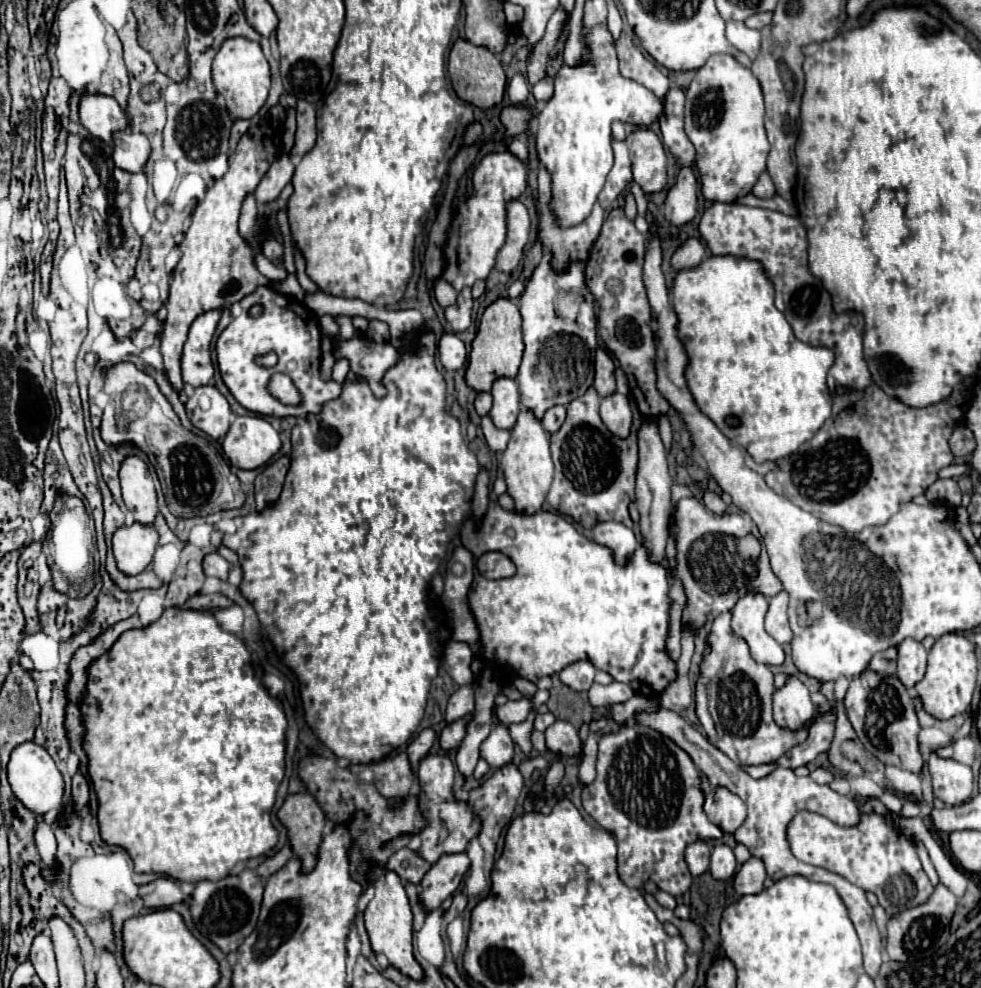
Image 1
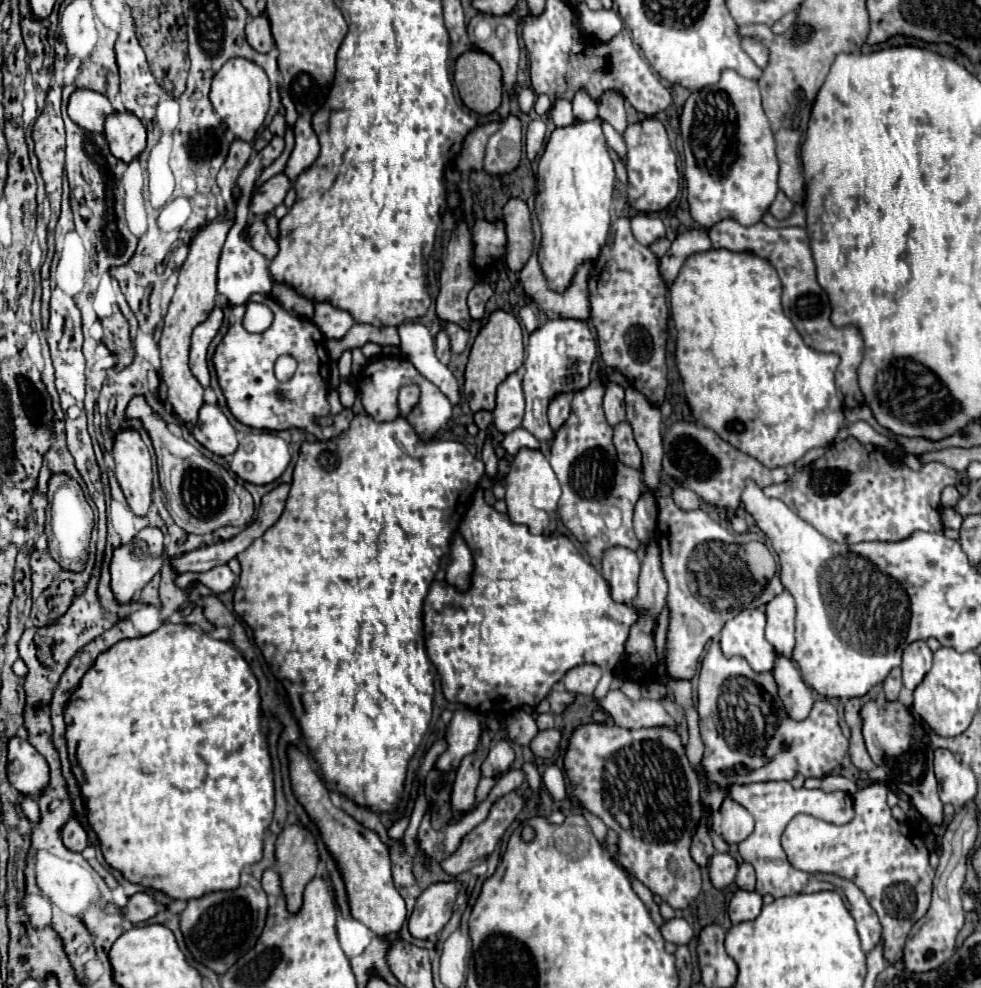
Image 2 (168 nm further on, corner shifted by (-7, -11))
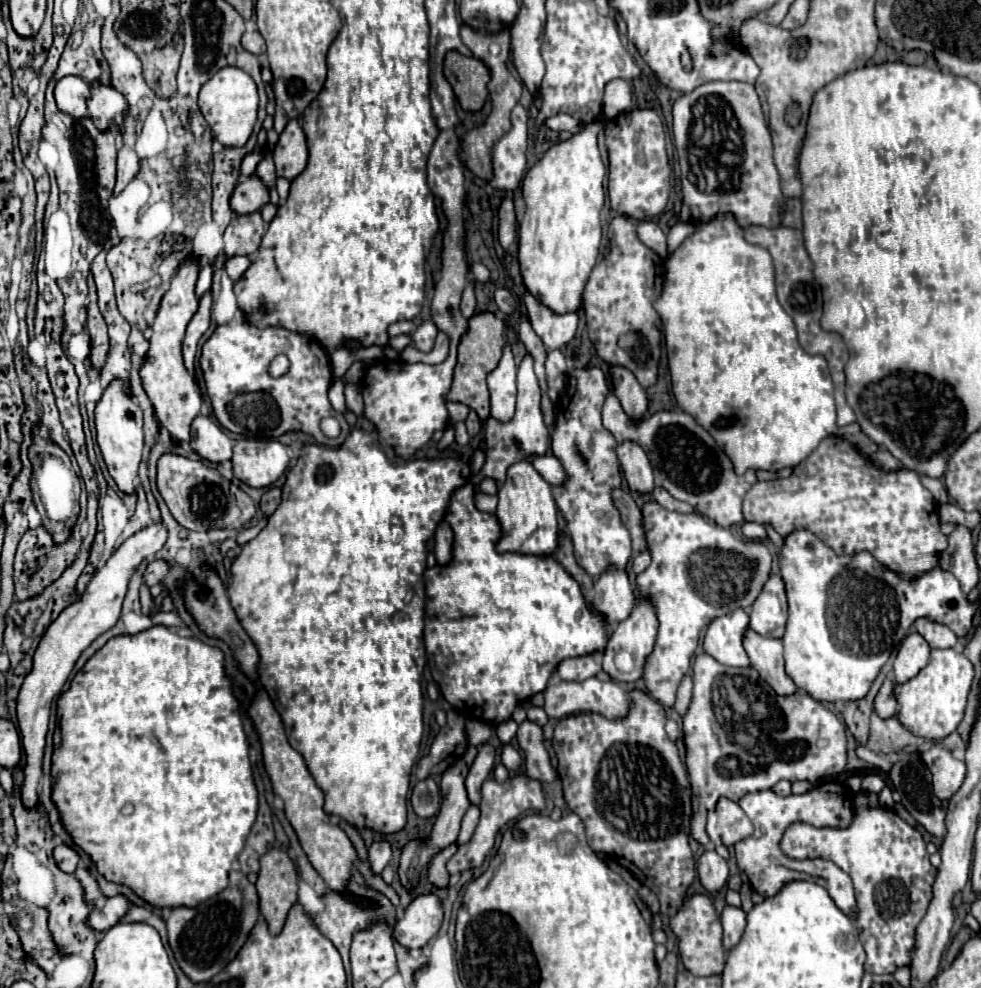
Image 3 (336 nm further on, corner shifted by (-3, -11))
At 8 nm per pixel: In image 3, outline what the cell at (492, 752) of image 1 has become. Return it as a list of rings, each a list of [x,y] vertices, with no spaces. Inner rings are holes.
[[[485,743],[479,748],[479,754],[465,780],[465,788],[467,788],[471,804],[481,802],[481,784],[489,778],[489,774],[493,772],[493,766],[495,766],[495,750],[491,744]]]

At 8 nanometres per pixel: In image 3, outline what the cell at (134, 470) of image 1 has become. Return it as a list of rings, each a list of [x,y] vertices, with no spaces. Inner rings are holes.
[[[115,378],[103,392],[103,396],[97,402],[95,408],[95,430],[97,430],[97,444],[101,448],[103,460],[107,464],[107,470],[119,490],[131,494],[135,492],[137,482],[137,468],[141,462],[141,450],[143,450],[143,412],[139,404],[133,400],[133,396],[127,392],[127,384],[119,378]]]

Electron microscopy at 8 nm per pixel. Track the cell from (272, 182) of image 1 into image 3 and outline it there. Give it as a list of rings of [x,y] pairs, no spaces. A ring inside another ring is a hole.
[[[257,176],[239,182],[231,194],[231,210],[235,214],[251,214],[261,210],[269,202],[269,192]]]

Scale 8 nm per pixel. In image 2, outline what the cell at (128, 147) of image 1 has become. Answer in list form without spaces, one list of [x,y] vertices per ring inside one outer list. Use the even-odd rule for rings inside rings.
[[[129,112],[113,114],[109,120],[105,120],[105,138],[109,142],[111,154],[125,164],[137,160],[147,146],[145,126]]]

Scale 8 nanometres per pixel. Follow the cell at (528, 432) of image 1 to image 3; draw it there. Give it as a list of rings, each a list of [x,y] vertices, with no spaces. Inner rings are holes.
[[[515,462],[507,470],[507,480],[497,492],[497,520],[501,526],[501,538],[497,540],[499,552],[517,552],[533,556],[551,556],[557,548],[557,506],[551,494],[551,486],[539,476],[531,462]]]

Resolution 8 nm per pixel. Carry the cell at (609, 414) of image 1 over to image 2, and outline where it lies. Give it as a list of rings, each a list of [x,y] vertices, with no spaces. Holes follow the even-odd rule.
[[[619,422],[613,426],[613,444],[623,464],[631,468],[641,468],[641,450],[635,444],[633,428],[629,422]]]

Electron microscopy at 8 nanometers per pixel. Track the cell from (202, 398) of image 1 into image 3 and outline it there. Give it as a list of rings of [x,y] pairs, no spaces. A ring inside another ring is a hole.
[[[197,416],[191,424],[191,448],[209,462],[231,460],[233,440],[209,418]]]

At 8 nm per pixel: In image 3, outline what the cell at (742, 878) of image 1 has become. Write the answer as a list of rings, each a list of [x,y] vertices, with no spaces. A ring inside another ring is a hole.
[[[725,906],[723,914],[721,914],[721,924],[723,924],[723,948],[727,954],[743,936],[745,912],[741,908]]]

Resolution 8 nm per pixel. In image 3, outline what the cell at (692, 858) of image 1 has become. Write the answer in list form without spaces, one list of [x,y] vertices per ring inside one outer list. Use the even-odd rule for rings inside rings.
[[[705,652],[697,654],[693,664],[693,700],[683,716],[683,742],[686,748],[685,764],[693,792],[691,836],[701,844],[709,842],[709,836],[705,834],[707,808],[714,808],[721,796],[739,800],[745,794],[769,790],[779,780],[807,780],[817,784],[823,778],[841,774],[847,762],[845,726],[821,702],[801,692],[779,696],[773,692],[773,688],[769,688],[769,684],[765,684],[765,680],[761,680],[755,668],[729,668]]]

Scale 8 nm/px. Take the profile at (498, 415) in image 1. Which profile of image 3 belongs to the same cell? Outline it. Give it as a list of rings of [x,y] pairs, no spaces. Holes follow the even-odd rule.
[[[505,342],[501,362],[487,376],[487,386],[491,394],[491,416],[501,422],[511,420],[515,414],[515,394],[517,394],[515,372],[517,372],[517,366],[513,362],[511,344]]]

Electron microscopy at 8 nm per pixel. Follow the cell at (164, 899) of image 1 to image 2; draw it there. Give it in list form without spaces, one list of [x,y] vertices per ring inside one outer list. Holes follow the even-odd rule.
[[[135,894],[129,898],[125,918],[133,924],[139,924],[139,922],[147,922],[161,910],[165,910],[165,906],[161,902],[157,902],[151,894]]]

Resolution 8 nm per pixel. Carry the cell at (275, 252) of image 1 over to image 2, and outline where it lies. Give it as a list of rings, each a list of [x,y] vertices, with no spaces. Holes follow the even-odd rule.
[[[261,218],[255,220],[255,222],[251,224],[249,232],[251,232],[251,242],[249,242],[249,244],[251,244],[259,254],[263,254],[267,260],[273,260],[273,258],[277,256],[277,252],[279,252],[279,244],[267,234],[265,222],[263,222]]]

